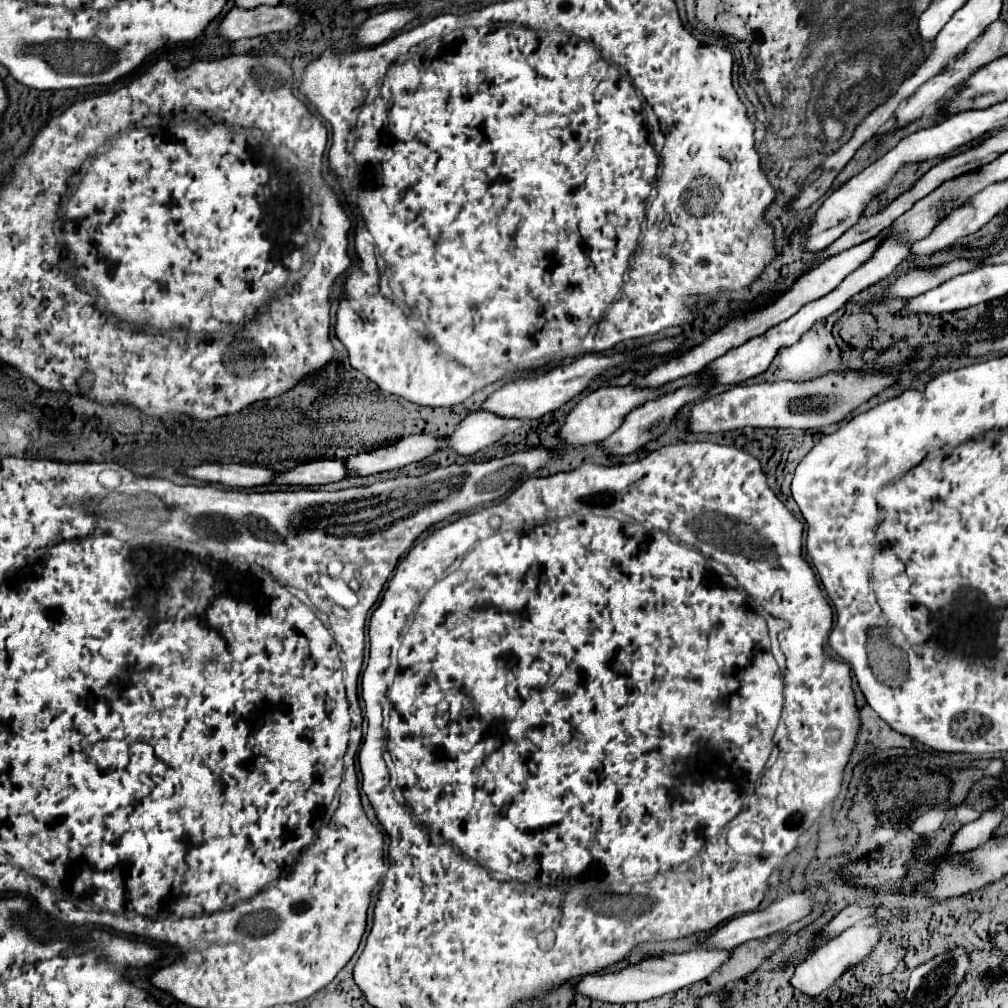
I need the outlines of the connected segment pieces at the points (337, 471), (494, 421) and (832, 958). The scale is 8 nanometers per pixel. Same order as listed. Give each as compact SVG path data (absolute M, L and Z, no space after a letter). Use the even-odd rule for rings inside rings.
M313 461L281 471L271 481L273 485L323 485L345 477L343 461Z
M473 411L453 429L453 433L449 433L443 449L469 457L481 451L483 447L493 445L507 433L519 429L521 425L523 421L519 419L503 419L487 411Z
M859 923L859 925L853 925L849 927L847 931L843 931L841 935L833 937L831 941L827 941L825 945L821 945L811 957L807 957L807 961L803 961L797 969L795 969L795 975L791 977L791 985L803 993L809 993L809 995L819 995L821 991L825 991L827 987L831 987L837 977L841 977L841 973L845 969L849 969L851 965L863 961L873 945L879 941L879 929L873 927L873 925L865 925L865 923Z

